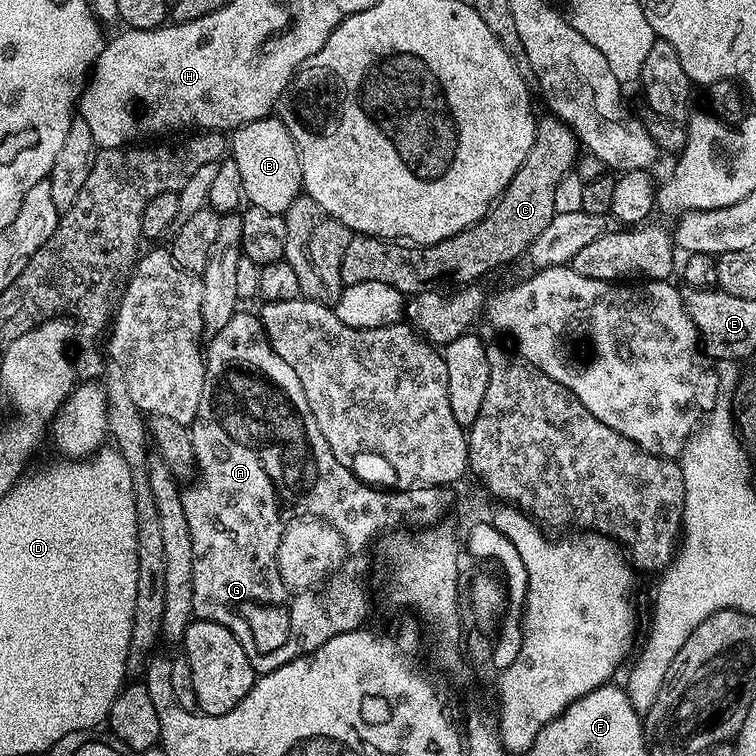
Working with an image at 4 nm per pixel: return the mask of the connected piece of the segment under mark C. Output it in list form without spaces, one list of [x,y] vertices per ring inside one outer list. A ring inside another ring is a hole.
[[[551,114],[537,119],[534,146],[530,146],[528,161],[504,187],[499,200],[488,209],[477,224],[454,234],[437,244],[405,246],[382,236],[353,235],[346,254],[342,254],[342,282],[345,286],[358,282],[386,282],[405,294],[419,294],[435,285],[439,276],[449,276],[460,286],[480,282],[487,272],[522,257],[531,244],[550,225],[556,215],[554,194],[565,175],[576,167],[582,145],[567,124]]]

